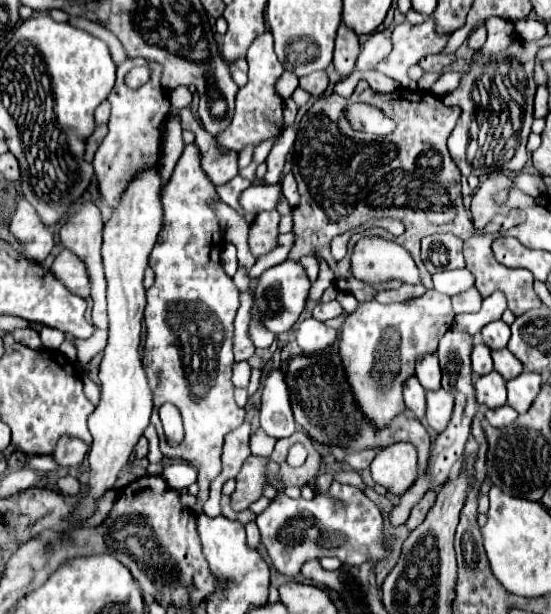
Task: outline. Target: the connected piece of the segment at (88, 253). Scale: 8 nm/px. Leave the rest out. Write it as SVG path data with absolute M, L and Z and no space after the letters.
M92 202L84 204L60 228L60 242L64 244L64 248L74 252L86 264L86 270L88 270L88 276L90 276L90 296L94 300L92 322L94 322L96 328L108 328L108 318L106 318L106 278L104 278L102 256L100 256L100 240L102 240L102 216L100 216L100 210Z

